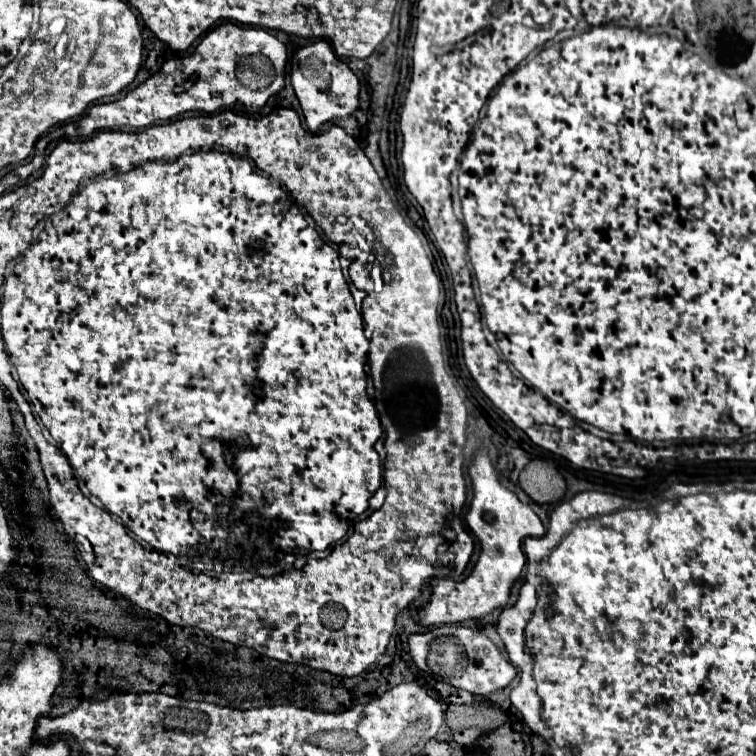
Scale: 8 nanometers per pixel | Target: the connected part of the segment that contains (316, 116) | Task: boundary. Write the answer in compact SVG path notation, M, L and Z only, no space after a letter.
M317 40L299 48L291 58L291 84L301 104L307 128L317 132L323 124L335 118L345 118L359 108L359 80L345 62L337 58L327 40Z

